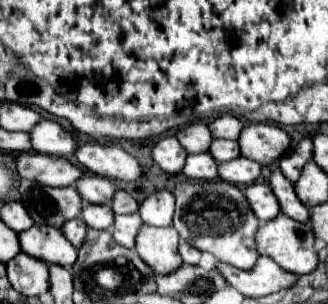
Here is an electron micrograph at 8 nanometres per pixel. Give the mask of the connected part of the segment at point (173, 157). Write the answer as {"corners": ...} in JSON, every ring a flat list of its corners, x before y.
{"corners":[[163,137,151,151,153,161,165,171,165,173,179,173,181,165,185,165,185,157,187,153,181,149,181,145,177,145,177,139,171,137]]}

